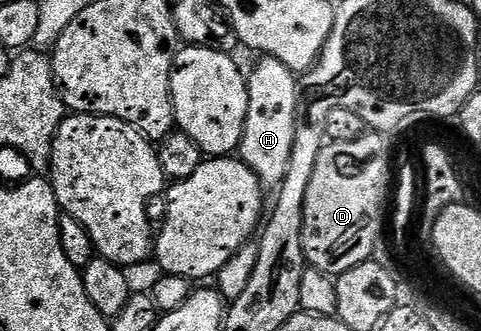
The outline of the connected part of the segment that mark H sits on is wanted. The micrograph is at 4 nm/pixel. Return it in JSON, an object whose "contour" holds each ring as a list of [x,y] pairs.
{"contour":[[[271,56],[259,59],[259,64],[251,72],[248,72],[246,89],[248,90],[248,118],[244,122],[244,134],[238,143],[237,155],[256,174],[256,178],[263,189],[277,189],[281,185],[284,174],[288,168],[292,154],[292,138],[296,132],[296,118],[298,112],[299,81],[295,73],[291,72],[284,62],[280,62]]]}

